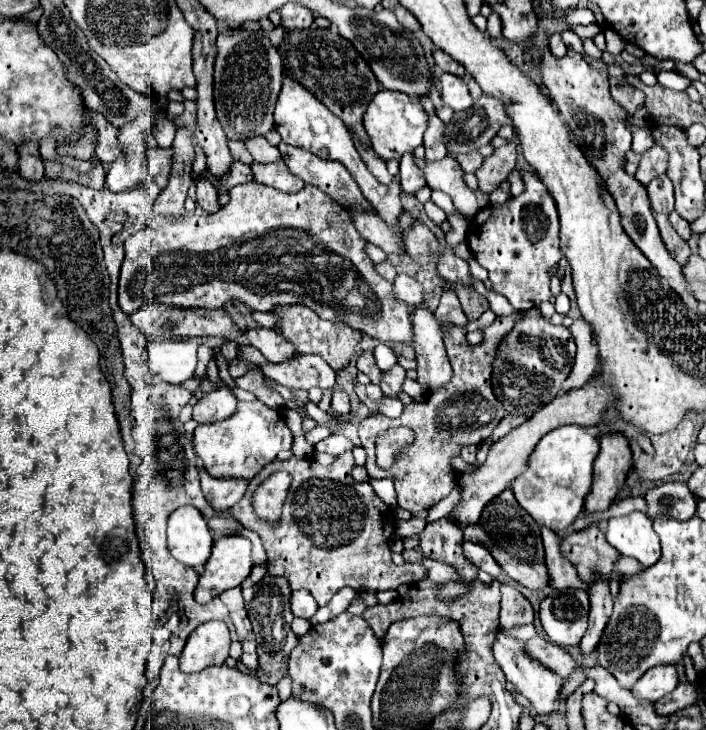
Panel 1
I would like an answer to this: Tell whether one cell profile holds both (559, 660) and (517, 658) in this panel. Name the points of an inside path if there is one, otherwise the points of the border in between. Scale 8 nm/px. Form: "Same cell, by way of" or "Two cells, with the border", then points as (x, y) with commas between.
Two cells, with the border (526, 642), (525, 649), (530, 656), (537, 658), (544, 666), (551, 668), (558, 676), (564, 679)

